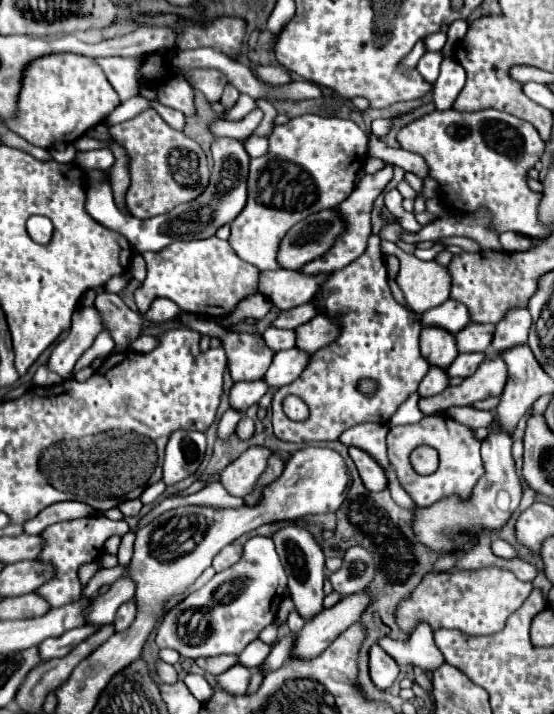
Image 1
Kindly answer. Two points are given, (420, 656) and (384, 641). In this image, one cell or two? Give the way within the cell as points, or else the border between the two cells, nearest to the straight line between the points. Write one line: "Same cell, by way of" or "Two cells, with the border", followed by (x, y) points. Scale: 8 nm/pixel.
Same cell, by way of (402, 654)

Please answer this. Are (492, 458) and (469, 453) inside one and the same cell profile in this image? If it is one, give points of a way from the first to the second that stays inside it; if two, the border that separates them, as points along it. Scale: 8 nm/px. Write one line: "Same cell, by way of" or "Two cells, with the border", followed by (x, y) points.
Two cells, with the border (473, 495), (475, 486), (477, 486), (479, 480), (482, 479), (484, 474), (484, 464), (480, 453), (481, 441)

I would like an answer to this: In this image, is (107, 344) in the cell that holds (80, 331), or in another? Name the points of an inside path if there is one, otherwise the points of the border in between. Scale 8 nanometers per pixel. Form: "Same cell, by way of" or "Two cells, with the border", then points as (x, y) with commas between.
Two cells, with the border (69, 379), (69, 376), (72, 374), (75, 364), (79, 361), (79, 358), (81, 358), (81, 356), (93, 345), (95, 338), (104, 329)

